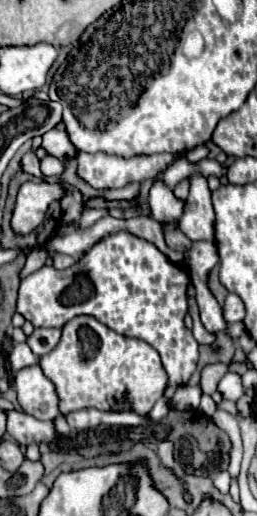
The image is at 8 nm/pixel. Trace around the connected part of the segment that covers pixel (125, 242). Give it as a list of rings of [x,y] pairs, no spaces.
[[[119,231],[109,235],[101,243],[93,245],[85,257],[81,257],[73,267],[57,271],[55,267],[41,267],[35,273],[27,275],[19,285],[17,297],[17,313],[21,313],[33,327],[63,327],[77,315],[93,315],[101,323],[109,325],[113,331],[137,337],[155,347],[161,355],[161,361],[169,375],[169,387],[165,397],[171,399],[179,385],[185,385],[193,375],[199,359],[199,343],[195,341],[191,329],[185,327],[183,317],[187,313],[187,295],[185,289],[189,285],[187,269],[173,265],[153,243],[139,239],[127,231]]]

